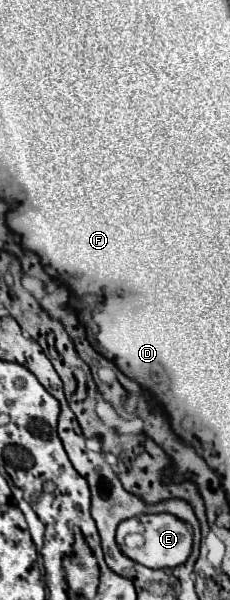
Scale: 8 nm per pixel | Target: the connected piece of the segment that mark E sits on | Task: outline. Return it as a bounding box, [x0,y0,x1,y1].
[117,512,193,568]

